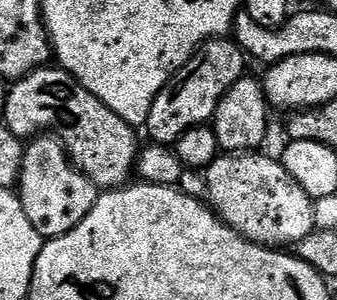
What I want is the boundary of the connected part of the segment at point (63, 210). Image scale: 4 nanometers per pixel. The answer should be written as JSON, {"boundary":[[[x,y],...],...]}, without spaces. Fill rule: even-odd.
{"boundary":[[[40,134],[24,147],[23,169],[19,175],[17,195],[29,222],[33,222],[33,230],[37,230],[37,234],[41,234],[45,238],[50,238],[69,234],[69,230],[76,228],[85,218],[85,214],[89,214],[89,210],[93,210],[101,192],[85,173],[72,165],[70,158],[67,157],[67,151],[54,135]]]}

